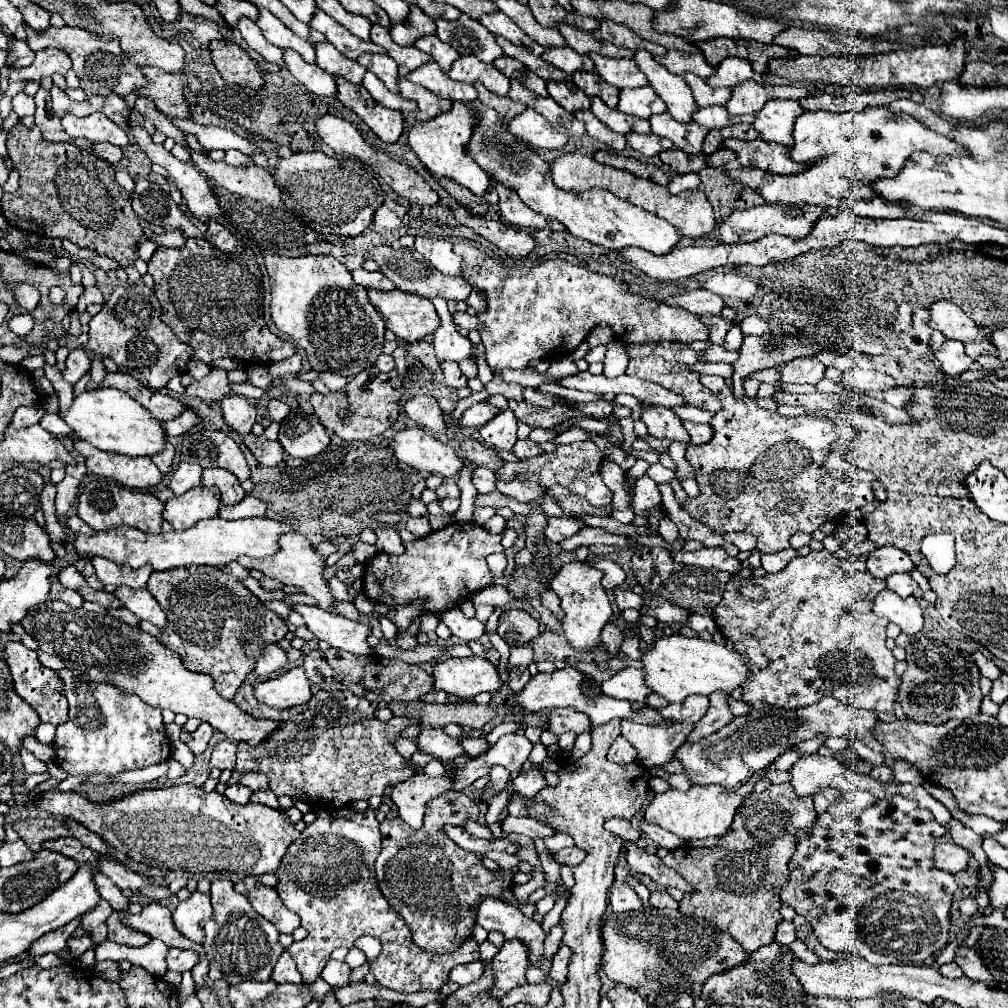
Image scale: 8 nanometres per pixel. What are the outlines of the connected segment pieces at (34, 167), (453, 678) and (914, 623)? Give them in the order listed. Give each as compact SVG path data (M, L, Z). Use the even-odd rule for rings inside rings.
M17 123L7 131L7 151L21 175L19 189L13 195L3 193L1 197L3 215L11 227L23 233L69 239L79 247L93 249L99 255L119 261L121 267L133 265L137 245L143 237L143 227L139 225L139 217L131 207L131 195L115 181L113 165L103 163L103 159L97 159L93 153L79 149L73 143L45 141L39 127L25 127L23 123Z
M467 657L467 659L447 659L433 667L435 689L443 689L455 697L471 699L483 691L495 693L501 689L503 681L497 673L497 667L485 657Z
M883 589L873 601L873 611L877 617L887 617L891 623L899 625L909 637L923 629L923 615L915 597L903 599L893 595L893 591Z

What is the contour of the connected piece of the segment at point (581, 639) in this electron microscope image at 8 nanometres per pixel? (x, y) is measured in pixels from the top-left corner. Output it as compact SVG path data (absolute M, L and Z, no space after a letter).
M571 561L563 565L563 569L559 569L559 573L551 579L551 589L559 595L561 607L565 611L565 619L563 619L565 637L569 645L577 651L591 653L593 649L603 645L601 631L609 621L609 617L613 615L613 607L601 585L601 579L603 579L603 571L591 567L589 563L579 563L579 561Z

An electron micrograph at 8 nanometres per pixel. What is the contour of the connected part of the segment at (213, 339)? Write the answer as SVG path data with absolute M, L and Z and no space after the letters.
M187 239L183 249L157 247L149 261L149 273L155 279L155 295L161 303L161 319L167 323L167 327L171 327L181 343L193 349L193 359L209 365L215 359L231 357L253 365L265 365L283 361L295 353L295 347L271 333L263 321L263 283L251 249L245 249L241 255L231 255L215 249L207 239Z

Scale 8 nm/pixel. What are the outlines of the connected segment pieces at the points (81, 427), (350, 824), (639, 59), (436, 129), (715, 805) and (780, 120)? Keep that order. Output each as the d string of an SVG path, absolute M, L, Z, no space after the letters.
M95 389L75 397L71 409L63 413L63 421L85 441L97 449L121 453L129 457L153 457L167 445L167 433L163 421L155 419L151 411L117 389Z
M367 809L341 819L317 817L315 823L307 825L301 837L291 843L277 869L279 883L275 889L287 909L293 909L301 917L301 927L305 927L309 935L303 941L293 943L289 953L297 963L303 983L313 983L327 965L333 949L351 949L359 937L373 935L381 939L383 945L379 957L369 961L371 973L379 985L401 993L439 991L447 983L453 967L479 959L479 945L473 939L467 939L451 955L429 955L427 951L417 949L405 921L377 887L373 863L379 855L381 835L375 815L373 809Z
M637 51L635 63L647 75L649 85L655 89L655 93L665 101L671 117L681 123L693 121L693 113L697 111L697 105L695 105L693 93L689 91L689 85L685 83L685 79L669 73L647 51Z
M453 103L449 113L441 113L427 123L415 123L409 131L409 147L417 153L417 157L431 173L437 173L439 177L449 177L475 195L485 195L491 189L491 177L475 163L469 153L469 139L475 125L477 113L465 103Z
M693 785L687 791L669 789L665 793L659 793L653 797L653 801L645 809L645 819L649 823L655 823L677 837L691 841L691 839L705 839L705 837L721 837L729 831L735 811L741 805L743 797L739 791L717 787L717 785Z
M773 99L757 113L753 127L761 133L761 139L793 147L793 123L801 113L803 107L797 101Z

